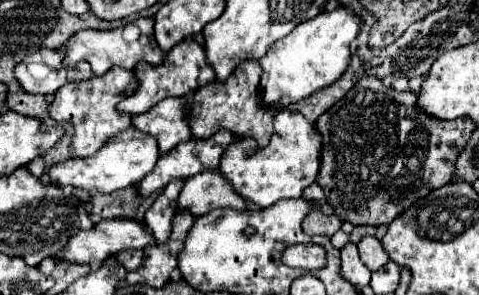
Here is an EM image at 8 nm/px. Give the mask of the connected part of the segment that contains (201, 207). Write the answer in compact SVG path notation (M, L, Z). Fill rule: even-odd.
M208 171L186 179L178 197L178 209L186 209L194 217L200 217L218 207L246 209L246 203L220 173Z

